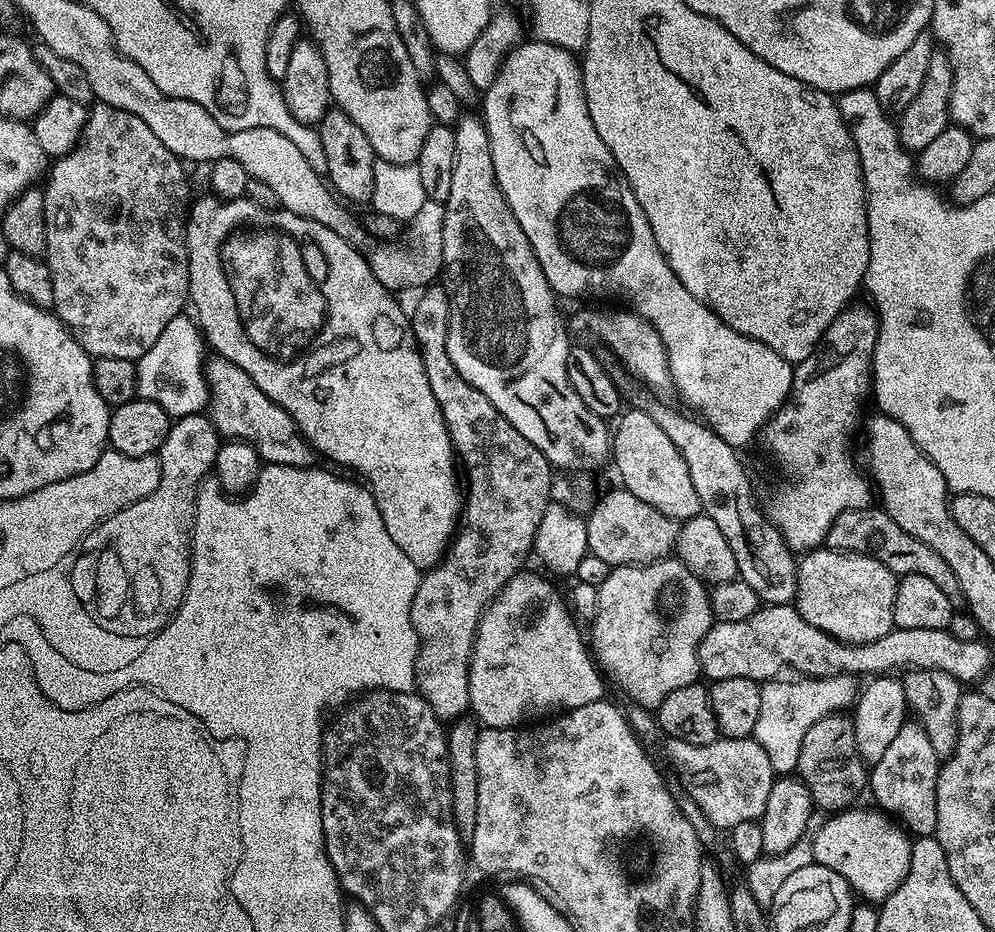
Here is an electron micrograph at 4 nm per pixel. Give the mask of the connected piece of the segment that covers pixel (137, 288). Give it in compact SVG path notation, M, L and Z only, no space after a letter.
M99 102L93 103L88 108L88 121L75 148L59 157L53 164L56 165L53 168L51 165L46 176L48 185L43 185L42 188L44 217L46 218L46 263L54 286L52 308L82 346L82 350L86 350L89 356L126 358L135 362L139 360L143 352L150 350L150 346L154 346L154 342L158 342L158 334L166 330L166 322L170 322L170 318L181 315L190 300L188 294L188 225L186 223L186 217L190 211L190 199L188 200L188 176L184 173L185 165L158 140L157 135L150 130L149 126L146 126L141 118Z

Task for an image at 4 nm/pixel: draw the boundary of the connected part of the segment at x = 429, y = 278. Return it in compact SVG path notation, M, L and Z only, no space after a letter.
M425 199L422 210L418 210L418 214L414 214L414 218L407 221L406 231L403 233L402 239L399 242L380 242L375 245L377 248L369 247L366 252L366 259L368 265L372 267L373 274L378 278L378 282L382 282L382 286L386 286L396 294L401 294L400 292L406 291L407 288L420 290L433 283L439 277L436 275L441 275L442 272L442 253L440 251L441 223L441 201Z

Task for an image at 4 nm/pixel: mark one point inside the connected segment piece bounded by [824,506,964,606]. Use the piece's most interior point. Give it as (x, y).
(869, 530)

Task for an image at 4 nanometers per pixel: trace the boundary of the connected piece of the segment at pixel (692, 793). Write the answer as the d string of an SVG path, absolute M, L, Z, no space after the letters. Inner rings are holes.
M718 738L709 744L669 739L667 743L664 752L684 787L683 795L696 803L713 828L731 830L738 822L760 820L774 773L766 750L755 738Z

